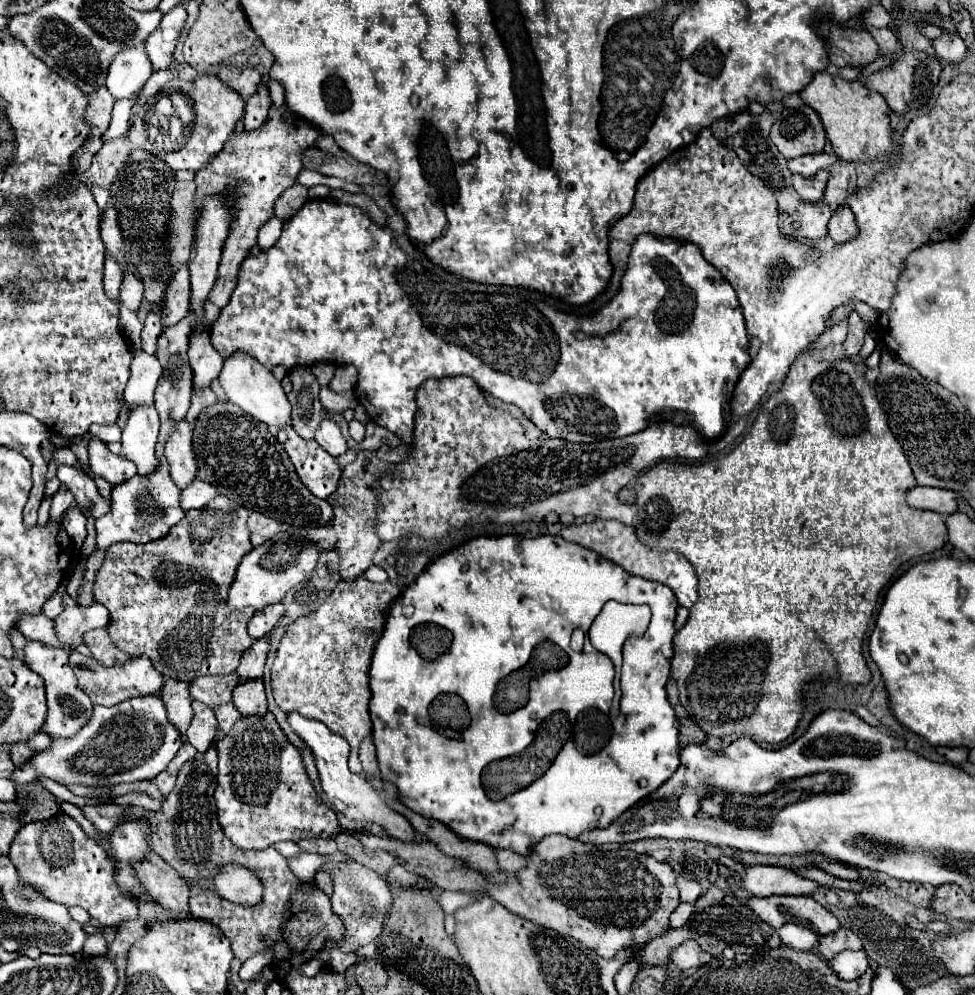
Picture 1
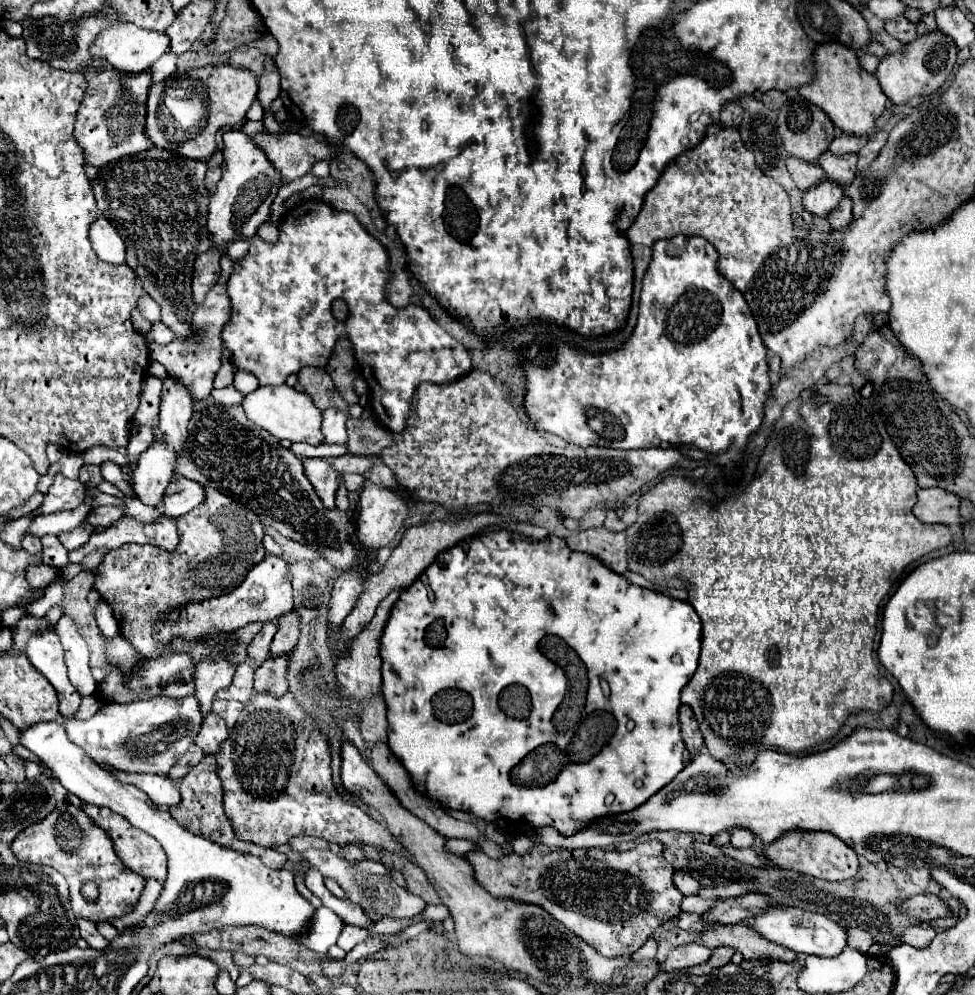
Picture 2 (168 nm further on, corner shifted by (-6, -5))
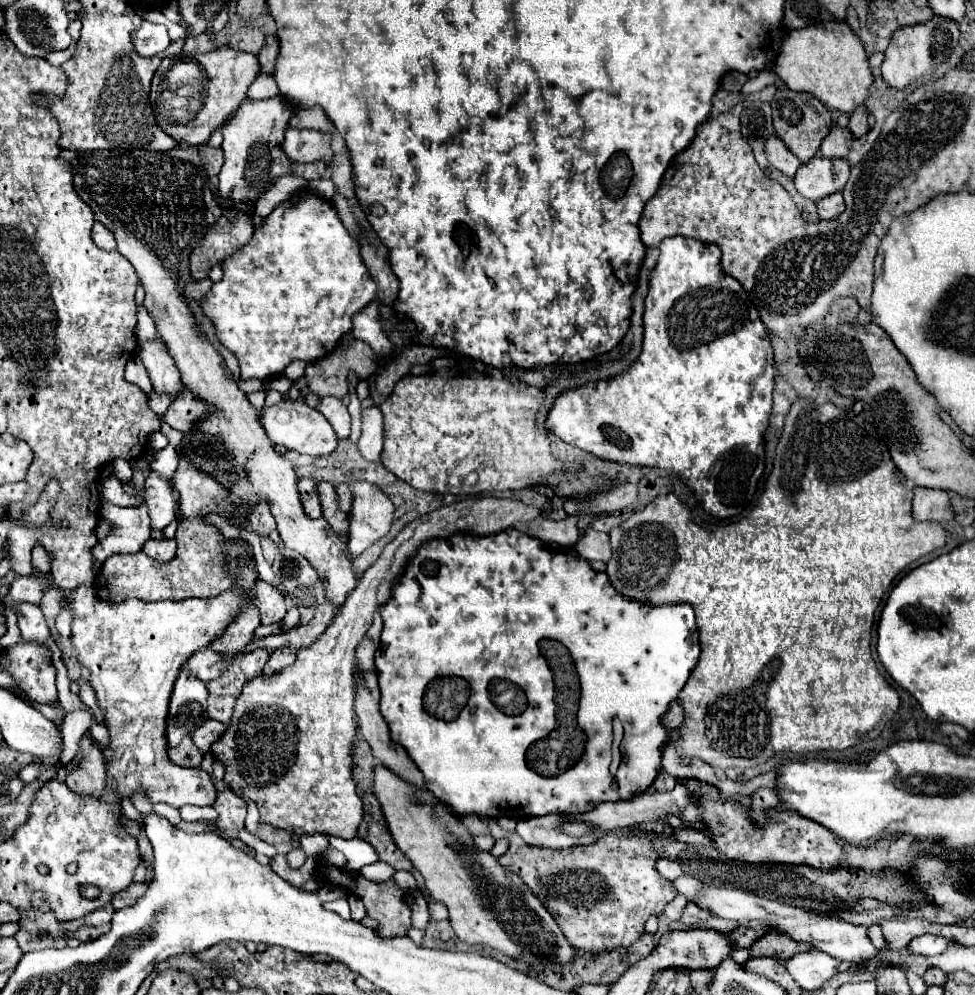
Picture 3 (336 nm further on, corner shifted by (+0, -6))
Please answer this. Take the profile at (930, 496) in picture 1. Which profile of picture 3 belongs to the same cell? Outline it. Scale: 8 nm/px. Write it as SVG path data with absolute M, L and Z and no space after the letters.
M915 487L913 519L915 521L937 521L937 523L951 521L953 507L951 507L947 491Z

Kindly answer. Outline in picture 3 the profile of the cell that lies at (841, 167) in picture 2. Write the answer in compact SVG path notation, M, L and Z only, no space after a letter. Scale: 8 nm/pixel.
M833 125L831 133L823 139L819 151L823 157L829 157L829 159L843 159L843 157L847 157L849 149L851 149L851 141L853 141L853 137L849 135L849 131L845 127L841 129L841 127Z

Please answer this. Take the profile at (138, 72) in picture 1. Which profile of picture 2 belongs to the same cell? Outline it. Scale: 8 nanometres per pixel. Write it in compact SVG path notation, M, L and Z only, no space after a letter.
M135 24L113 25L104 29L99 38L95 38L95 46L91 48L91 54L95 54L95 58L103 56L107 62L111 62L121 74L137 74L137 72L145 72L147 68L151 68L155 64L155 60L159 56L163 56L169 50L169 38L163 32L153 32L153 30L145 30L139 28Z

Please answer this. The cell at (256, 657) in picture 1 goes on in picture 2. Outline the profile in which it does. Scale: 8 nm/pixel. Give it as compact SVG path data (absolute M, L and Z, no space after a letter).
M295 612L283 614L277 620L277 626L279 630L271 642L271 656L281 656L295 648L297 638L299 638L299 616Z

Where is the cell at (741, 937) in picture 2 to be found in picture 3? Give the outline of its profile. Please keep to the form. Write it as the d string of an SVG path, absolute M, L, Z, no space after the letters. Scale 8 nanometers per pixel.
M765 933L749 947L751 957L767 955L767 957L781 957L785 961L801 951L805 951L805 943L793 943L793 939L785 939L785 935L773 935L773 933Z

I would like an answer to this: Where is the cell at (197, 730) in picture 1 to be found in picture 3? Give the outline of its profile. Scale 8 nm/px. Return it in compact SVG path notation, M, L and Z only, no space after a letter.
M207 719L195 733L193 733L193 743L199 747L199 751L207 753L211 749L211 745L225 733L227 725L219 723L219 721L213 721L213 719Z

